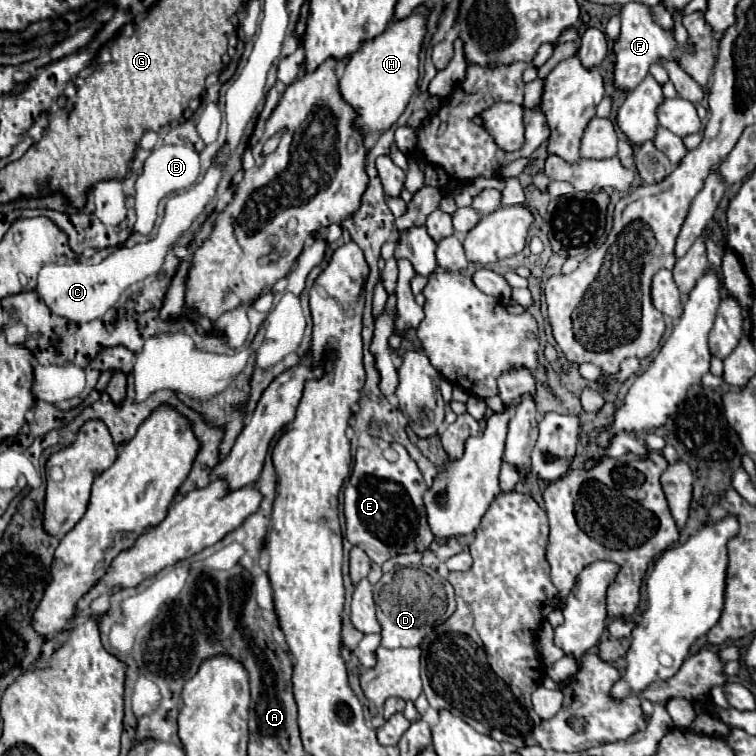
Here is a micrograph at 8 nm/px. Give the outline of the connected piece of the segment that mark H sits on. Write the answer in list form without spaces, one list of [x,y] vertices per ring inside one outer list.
[[[419,5],[409,17],[391,21],[387,29],[375,39],[361,43],[339,79],[339,91],[353,109],[357,109],[357,127],[367,135],[369,131],[389,129],[405,111],[409,99],[417,89],[419,79],[419,51],[427,33],[427,9]]]

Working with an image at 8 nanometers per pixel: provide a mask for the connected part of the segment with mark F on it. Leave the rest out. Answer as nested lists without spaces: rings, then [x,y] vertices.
[[[627,3],[621,11],[621,33],[617,37],[617,41],[613,43],[613,53],[615,53],[615,71],[613,71],[613,81],[615,81],[615,89],[627,93],[631,89],[635,89],[649,73],[649,67],[653,63],[661,63],[661,61],[675,61],[675,53],[677,53],[677,41],[673,37],[673,31],[661,29],[655,19],[653,19],[653,11],[643,5],[643,3]]]

